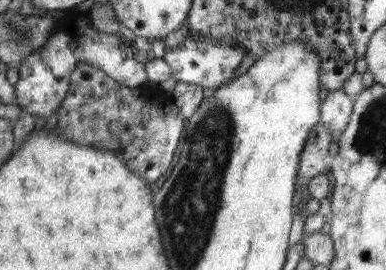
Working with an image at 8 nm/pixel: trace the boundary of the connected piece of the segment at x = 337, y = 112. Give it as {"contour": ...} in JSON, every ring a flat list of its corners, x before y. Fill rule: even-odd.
{"contour":[[342,90,329,92,323,101,321,123,332,128,333,141,337,141,347,128,355,101,355,96,347,96]]}

